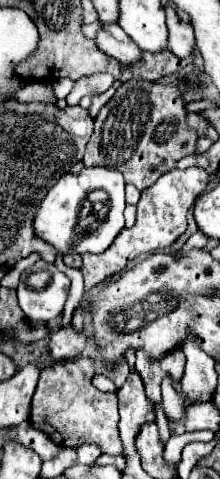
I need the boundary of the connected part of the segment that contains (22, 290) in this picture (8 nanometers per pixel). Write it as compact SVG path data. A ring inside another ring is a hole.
M39 260L21 274L21 282L17 286L19 306L31 322L57 320L63 314L63 306L67 302L69 288L71 288L71 280L67 278L67 274L57 270L55 264ZM39 270L49 272L49 280L43 288L33 288L29 284L29 276Z

